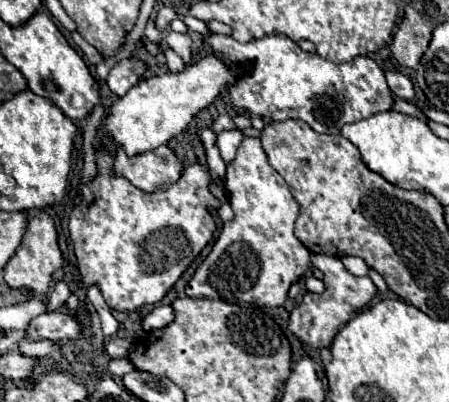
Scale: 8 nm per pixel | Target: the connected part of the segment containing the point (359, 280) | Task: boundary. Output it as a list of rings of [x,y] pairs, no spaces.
[[[312,253],[310,257],[312,265],[318,267],[324,273],[324,293],[314,295],[314,293],[306,293],[302,303],[292,309],[290,319],[288,319],[288,331],[292,335],[296,335],[304,345],[314,347],[314,349],[322,349],[322,347],[330,347],[336,331],[358,311],[362,309],[366,303],[372,301],[372,297],[378,293],[378,289],[374,287],[372,279],[368,275],[364,277],[356,277],[352,273],[348,273],[342,265],[342,261],[338,257],[328,257],[328,255],[316,255]]]

